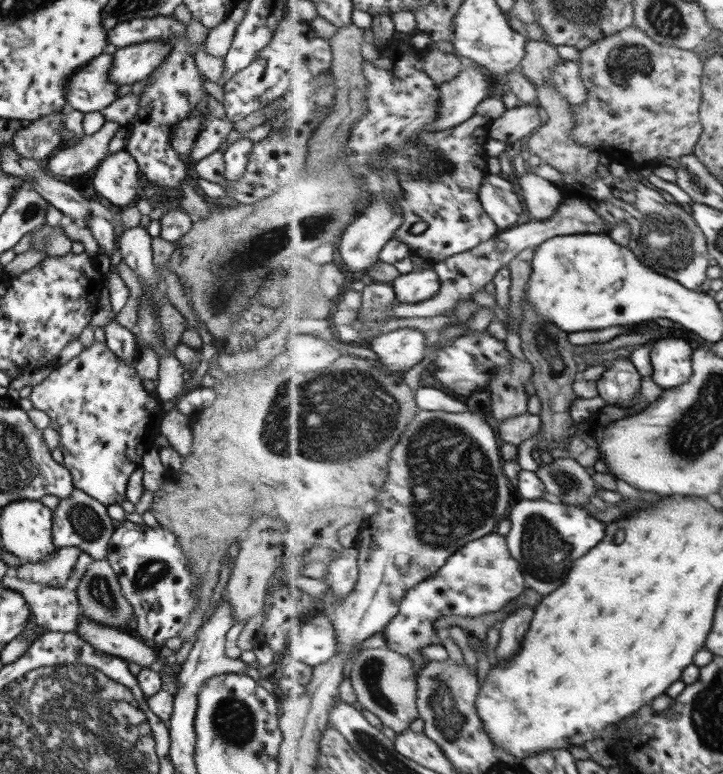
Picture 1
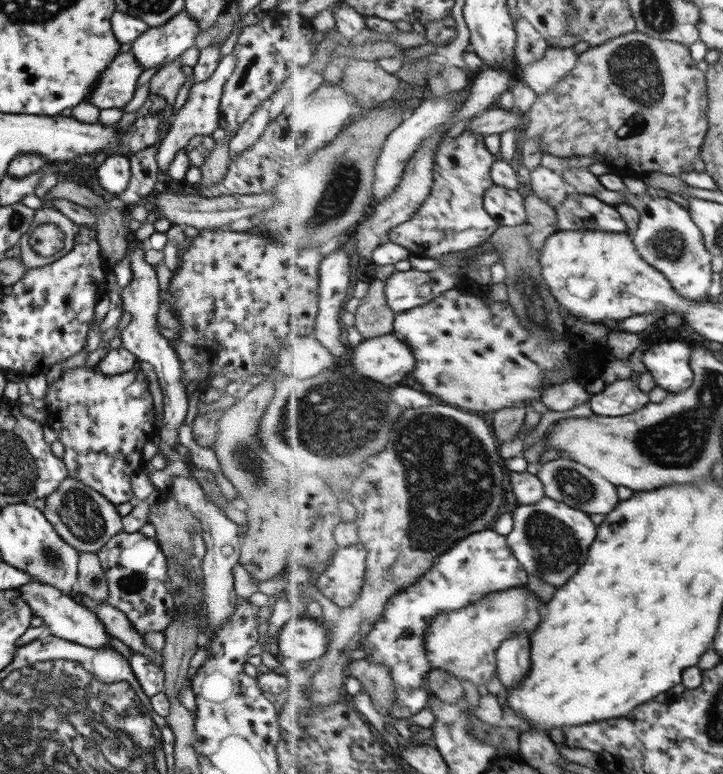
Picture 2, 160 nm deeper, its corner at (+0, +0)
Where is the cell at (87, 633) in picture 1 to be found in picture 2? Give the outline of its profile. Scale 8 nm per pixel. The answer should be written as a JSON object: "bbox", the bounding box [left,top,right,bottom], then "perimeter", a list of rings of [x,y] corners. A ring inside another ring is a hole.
{"bbox":[18,581,109,648],"perimeter":[[[37,581],[23,583],[18,586],[20,597],[25,601],[29,610],[37,618],[41,618],[49,628],[51,635],[76,642],[84,647],[103,648],[107,646],[109,634],[105,632],[102,622],[96,619],[94,612],[84,604],[76,602],[71,596],[64,595],[60,590]]]}

